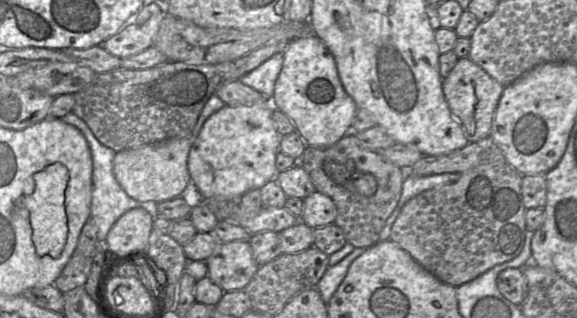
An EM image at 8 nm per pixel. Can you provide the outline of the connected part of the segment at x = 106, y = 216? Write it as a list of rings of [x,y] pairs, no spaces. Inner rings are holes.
[[[69,112],[60,118],[63,122],[73,125],[81,131],[86,138],[92,156],[92,200],[91,219],[97,226],[97,241],[104,241],[113,224],[127,211],[148,206],[131,198],[119,185],[113,173],[113,159],[116,151],[100,143],[92,133],[87,123],[74,113]]]

